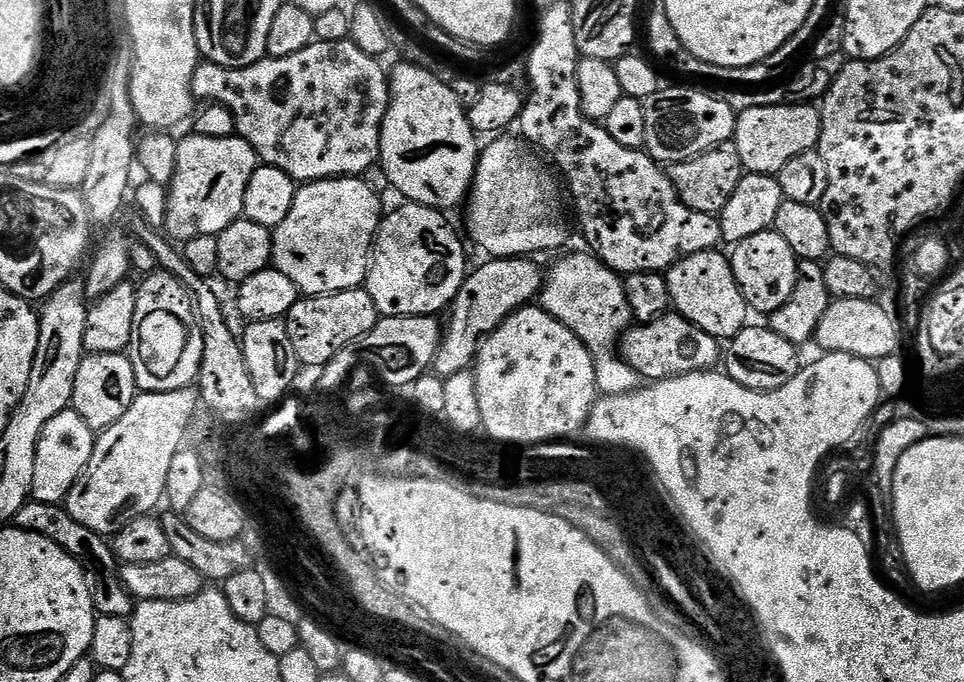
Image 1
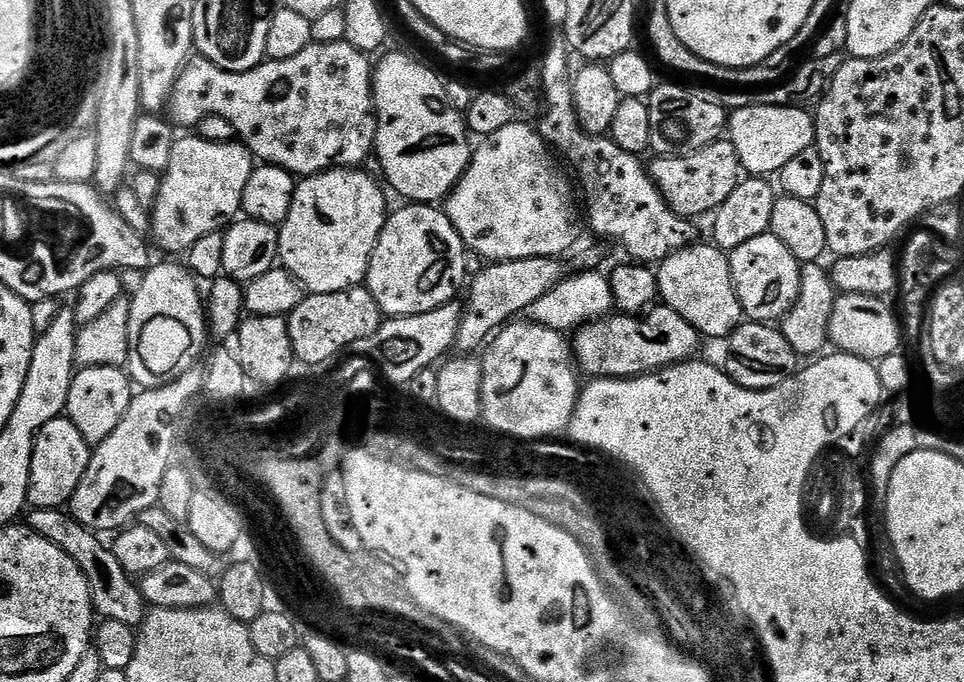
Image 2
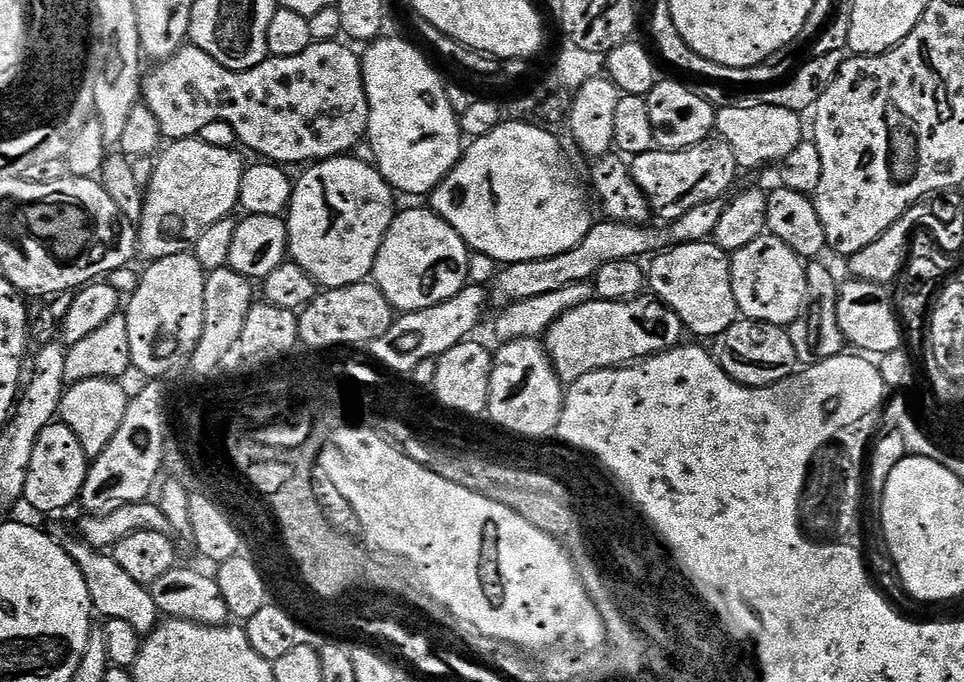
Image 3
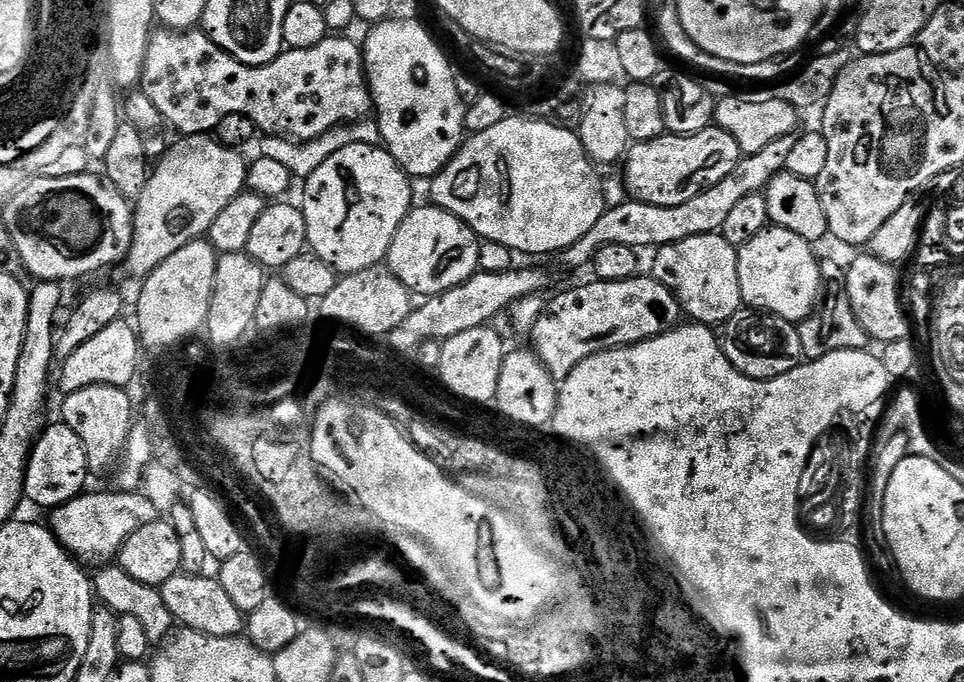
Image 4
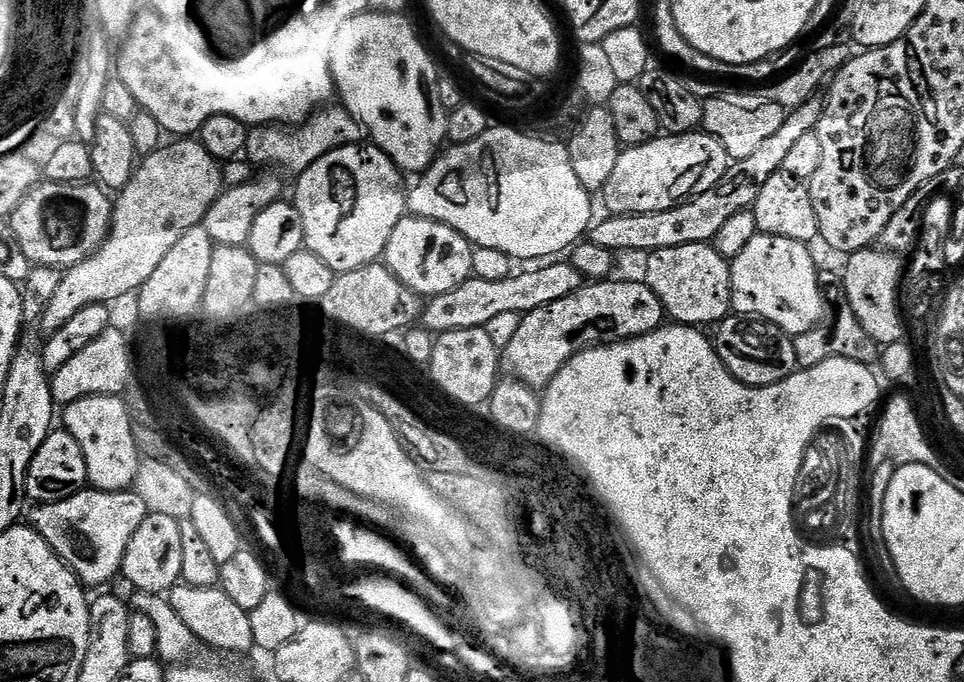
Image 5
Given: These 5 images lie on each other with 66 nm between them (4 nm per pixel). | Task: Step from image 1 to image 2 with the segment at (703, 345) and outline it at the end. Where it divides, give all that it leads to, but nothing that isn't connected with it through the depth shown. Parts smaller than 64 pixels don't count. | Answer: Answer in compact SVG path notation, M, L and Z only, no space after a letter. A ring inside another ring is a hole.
M653 306L643 314L609 314L599 320L592 320L575 329L570 340L570 347L575 363L581 373L588 378L623 378L625 376L642 376L651 374L659 368L669 368L672 364L681 364L684 360L693 359L700 348L702 337L682 314L667 306Z

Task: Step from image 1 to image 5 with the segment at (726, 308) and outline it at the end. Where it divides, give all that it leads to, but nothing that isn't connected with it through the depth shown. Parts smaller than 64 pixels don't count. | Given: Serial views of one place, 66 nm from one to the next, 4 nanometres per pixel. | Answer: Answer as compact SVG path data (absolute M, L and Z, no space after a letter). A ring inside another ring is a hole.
M687 244L686 246L670 246L657 252L647 253L648 265L644 268L643 279L658 294L665 313L672 316L680 326L719 325L732 312L732 266L722 254L711 244Z

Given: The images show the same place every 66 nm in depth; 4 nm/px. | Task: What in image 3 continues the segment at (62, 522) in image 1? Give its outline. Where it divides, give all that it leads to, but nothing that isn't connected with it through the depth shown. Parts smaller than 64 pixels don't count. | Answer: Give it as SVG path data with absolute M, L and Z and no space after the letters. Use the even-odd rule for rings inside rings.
M79 535L63 537L62 543L66 554L70 554L78 570L82 570L82 578L86 578L86 590L90 594L93 609L99 615L101 612L104 620L126 622L129 626L134 626L134 630L138 630L140 637L147 638L162 620L151 591L145 585L134 582L134 578L130 578L130 574L126 574L122 566L118 566L113 556L94 550Z

